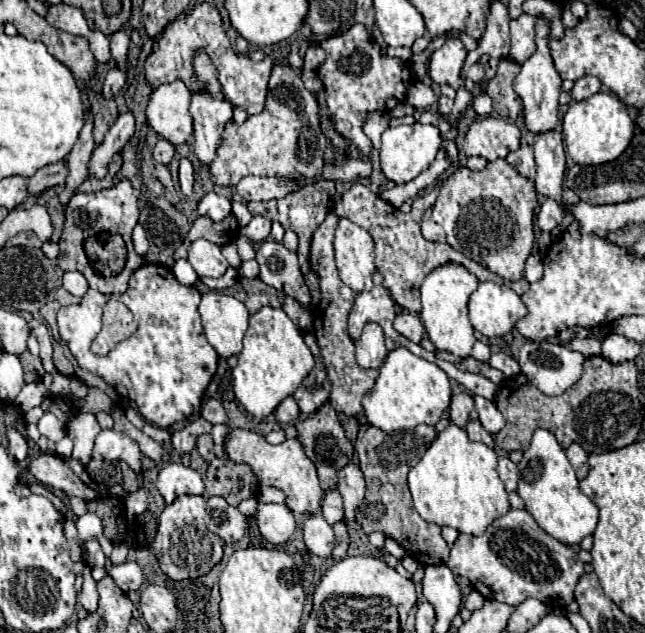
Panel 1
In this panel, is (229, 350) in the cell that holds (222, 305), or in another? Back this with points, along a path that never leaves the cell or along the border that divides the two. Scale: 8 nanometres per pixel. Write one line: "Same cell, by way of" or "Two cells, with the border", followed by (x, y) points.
Same cell, by way of (224, 316)

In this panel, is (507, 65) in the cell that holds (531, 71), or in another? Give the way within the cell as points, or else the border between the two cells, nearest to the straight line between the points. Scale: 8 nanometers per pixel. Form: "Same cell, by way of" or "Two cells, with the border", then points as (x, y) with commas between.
Two cells, with the border (521, 65), (520, 73), (516, 76), (513, 87), (516, 94), (518, 94), (518, 98), (521, 100), (522, 114)

